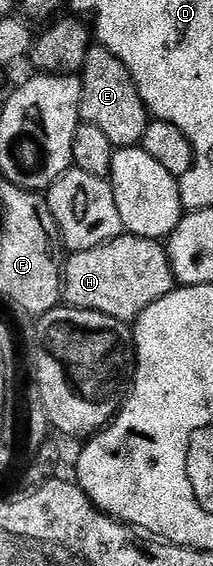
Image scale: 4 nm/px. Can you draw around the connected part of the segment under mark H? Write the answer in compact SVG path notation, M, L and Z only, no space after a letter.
M123 232L118 238L112 238L95 248L72 251L63 262L64 305L103 312L126 324L136 323L137 317L147 308L151 308L155 300L163 300L163 296L167 296L174 288L175 279L169 251L156 238L136 238L134 234Z

